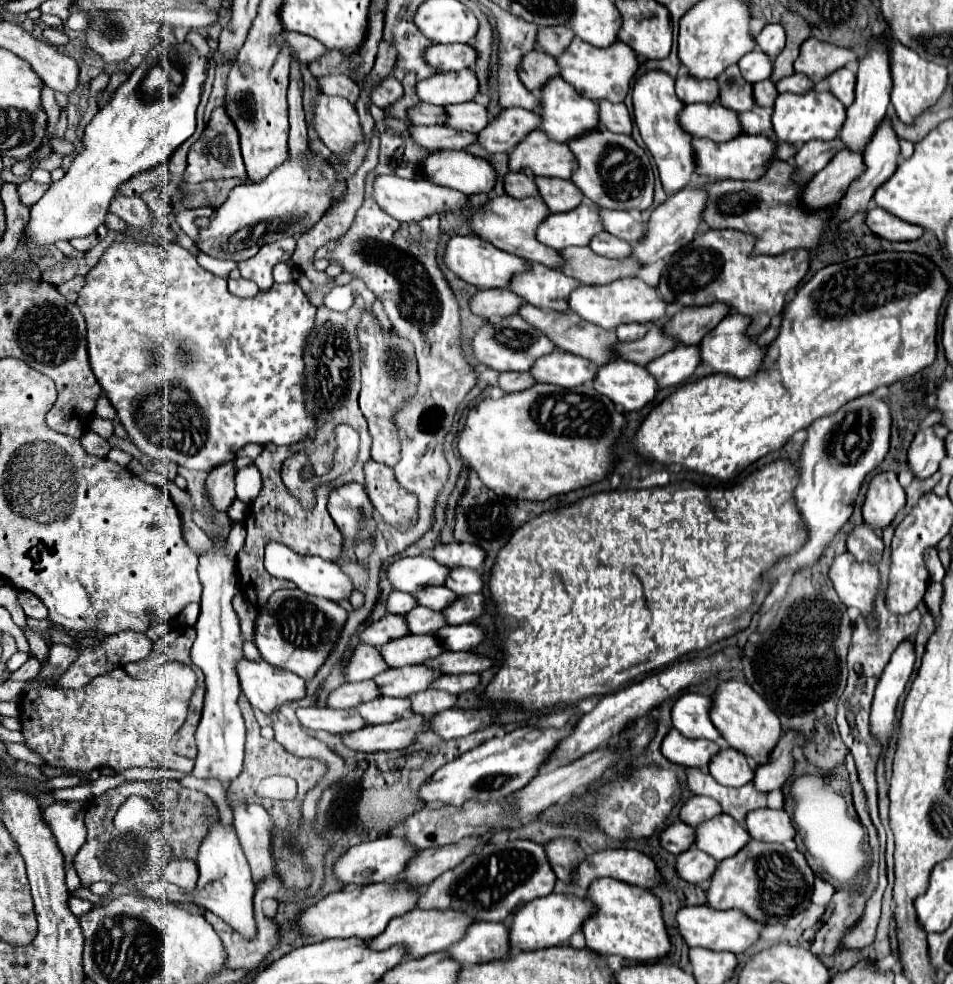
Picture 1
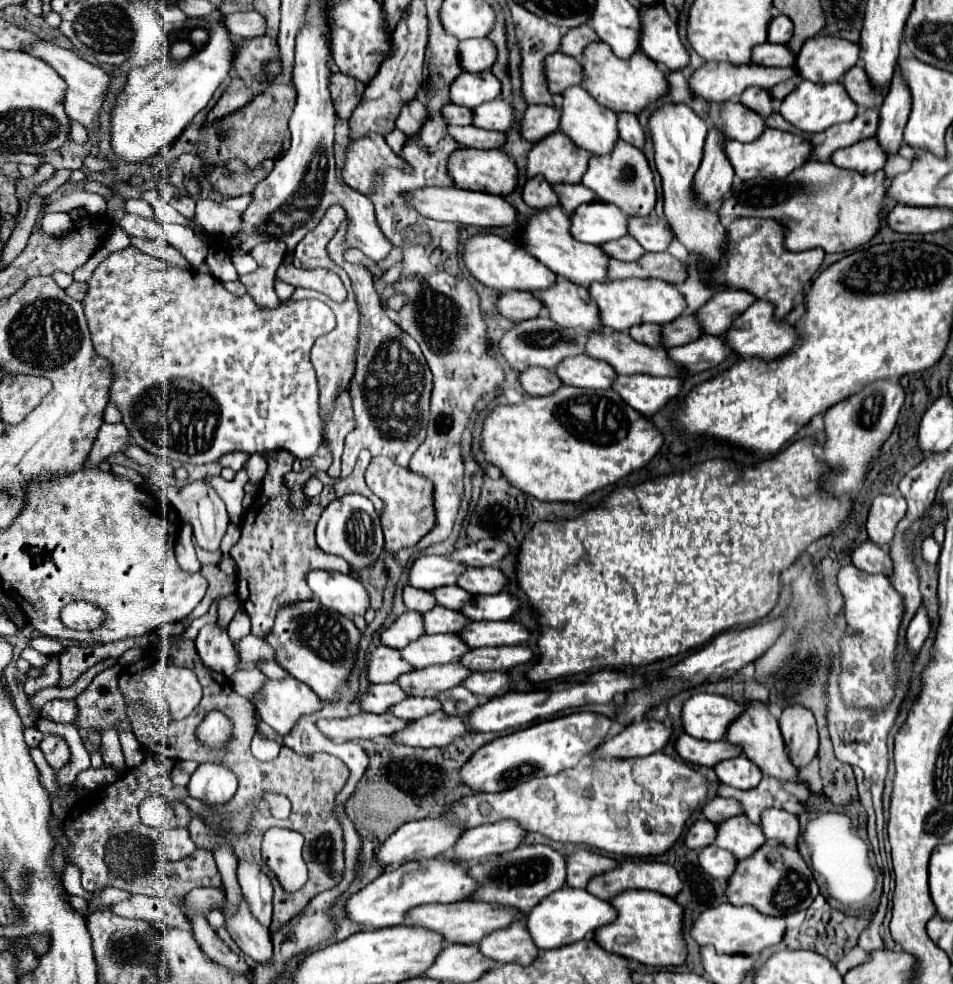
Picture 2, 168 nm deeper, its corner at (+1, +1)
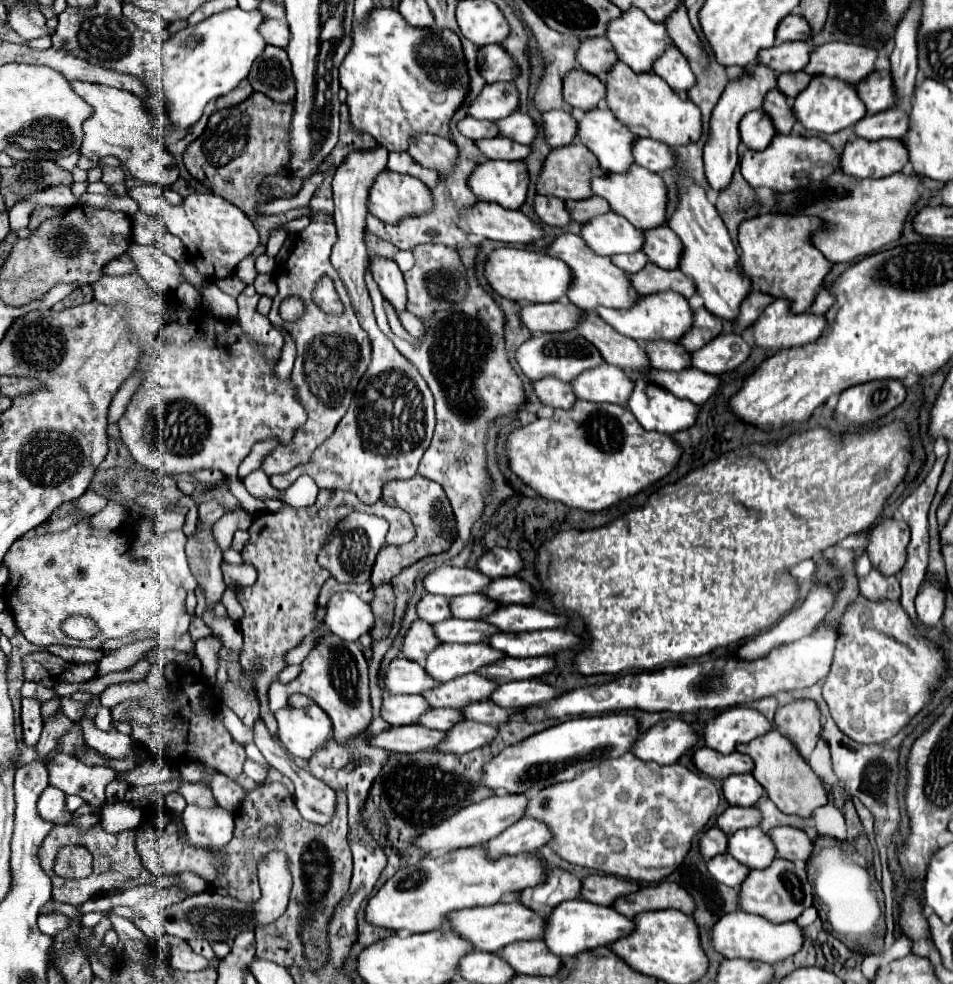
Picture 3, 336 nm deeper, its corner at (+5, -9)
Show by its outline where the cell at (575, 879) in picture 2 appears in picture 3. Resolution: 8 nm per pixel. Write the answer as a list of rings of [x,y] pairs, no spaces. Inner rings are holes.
[[[592,874],[582,880],[582,892],[580,898],[600,904],[600,906],[612,906],[616,898],[638,892],[640,884],[608,874]]]

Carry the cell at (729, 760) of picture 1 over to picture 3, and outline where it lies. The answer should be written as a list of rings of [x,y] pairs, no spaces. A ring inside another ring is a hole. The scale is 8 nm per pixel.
[[[732,774],[724,780],[722,792],[730,806],[756,806],[764,794],[764,788],[752,774]]]

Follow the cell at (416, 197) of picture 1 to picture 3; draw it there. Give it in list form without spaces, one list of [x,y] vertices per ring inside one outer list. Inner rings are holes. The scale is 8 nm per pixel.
[[[478,202],[462,210],[458,226],[468,234],[508,244],[528,244],[544,236],[542,226],[532,222],[524,212],[508,210],[494,202]]]

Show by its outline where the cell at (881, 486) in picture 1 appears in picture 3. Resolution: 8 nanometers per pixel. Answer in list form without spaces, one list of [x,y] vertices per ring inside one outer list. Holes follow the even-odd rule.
[[[884,518],[878,526],[872,528],[870,532],[870,544],[868,544],[868,558],[876,570],[882,570],[884,576],[894,576],[902,570],[906,564],[906,546],[910,542],[910,530],[904,520],[894,520],[894,518]]]

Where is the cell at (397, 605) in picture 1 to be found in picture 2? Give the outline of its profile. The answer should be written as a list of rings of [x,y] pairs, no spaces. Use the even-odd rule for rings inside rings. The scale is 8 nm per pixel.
[[[406,586],[402,590],[402,598],[408,610],[416,610],[416,612],[428,612],[436,606],[436,600],[432,596],[432,592],[424,592],[424,590],[416,590],[412,586]]]

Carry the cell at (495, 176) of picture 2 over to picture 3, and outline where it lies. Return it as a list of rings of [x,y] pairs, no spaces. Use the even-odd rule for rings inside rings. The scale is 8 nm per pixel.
[[[490,160],[476,166],[470,176],[472,192],[486,202],[496,202],[504,208],[520,208],[528,194],[530,176],[524,162]]]

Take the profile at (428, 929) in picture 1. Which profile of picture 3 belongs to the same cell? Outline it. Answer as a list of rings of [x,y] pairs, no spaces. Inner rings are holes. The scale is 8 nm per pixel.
[[[520,902],[510,904],[494,904],[486,908],[468,908],[460,912],[452,912],[448,920],[448,928],[454,928],[460,936],[470,940],[476,950],[484,952],[496,952],[508,946],[510,942],[522,942],[522,940],[542,940],[546,932],[546,918],[536,914],[534,910],[526,908]]]

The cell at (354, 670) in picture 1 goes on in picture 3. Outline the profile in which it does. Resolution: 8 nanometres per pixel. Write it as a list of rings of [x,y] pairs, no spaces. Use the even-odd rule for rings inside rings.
[[[398,658],[388,666],[384,684],[392,694],[422,694],[440,686],[442,682],[436,682],[418,662]]]

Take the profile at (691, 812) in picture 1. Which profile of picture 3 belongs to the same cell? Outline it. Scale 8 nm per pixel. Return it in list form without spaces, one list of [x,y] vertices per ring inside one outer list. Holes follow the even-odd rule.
[[[730,806],[722,816],[718,816],[718,828],[724,830],[728,836],[740,828],[752,828],[760,824],[760,810],[756,808],[738,808]]]

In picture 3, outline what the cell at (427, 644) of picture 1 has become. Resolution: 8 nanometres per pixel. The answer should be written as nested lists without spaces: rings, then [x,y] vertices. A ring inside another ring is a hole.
[[[442,644],[432,654],[428,654],[424,668],[428,674],[440,682],[454,680],[458,676],[478,672],[482,666],[498,662],[504,658],[500,650],[492,650],[492,646],[480,644]]]

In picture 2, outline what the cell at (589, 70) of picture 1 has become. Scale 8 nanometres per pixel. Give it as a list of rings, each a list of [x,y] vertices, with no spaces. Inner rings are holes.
[[[592,42],[584,48],[582,54],[582,88],[598,102],[610,108],[612,112],[640,112],[650,102],[656,102],[666,94],[668,84],[662,70],[656,68],[644,52],[634,52],[630,58],[618,58],[608,50],[604,42]]]

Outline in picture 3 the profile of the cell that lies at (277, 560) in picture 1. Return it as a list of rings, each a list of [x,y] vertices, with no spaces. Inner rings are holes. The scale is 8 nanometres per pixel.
[[[340,592],[330,598],[324,624],[342,640],[356,642],[374,628],[374,614],[370,604],[356,598],[356,594]]]

